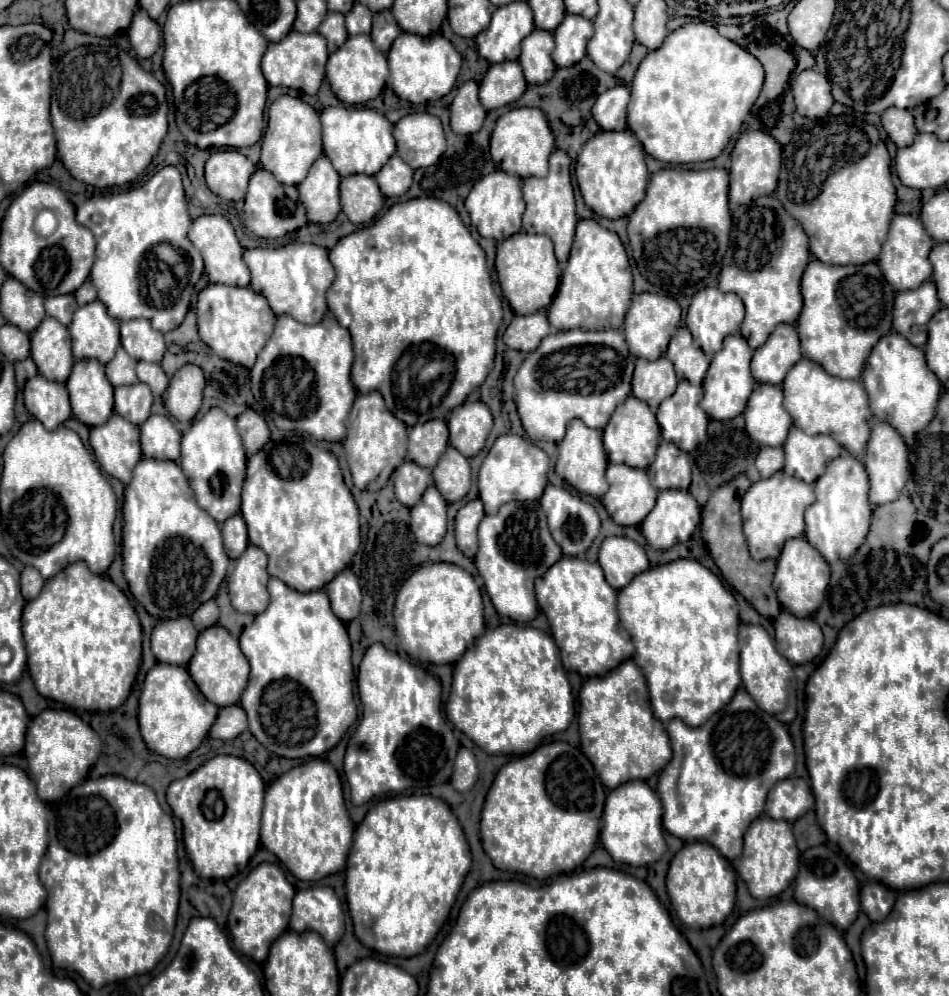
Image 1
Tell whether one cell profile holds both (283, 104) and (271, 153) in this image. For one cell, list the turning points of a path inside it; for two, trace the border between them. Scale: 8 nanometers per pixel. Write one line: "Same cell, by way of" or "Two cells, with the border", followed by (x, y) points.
Same cell, by way of (278, 121)

